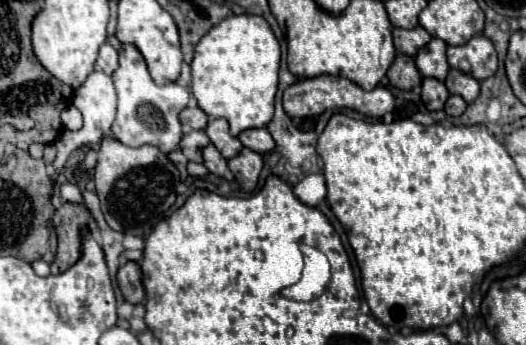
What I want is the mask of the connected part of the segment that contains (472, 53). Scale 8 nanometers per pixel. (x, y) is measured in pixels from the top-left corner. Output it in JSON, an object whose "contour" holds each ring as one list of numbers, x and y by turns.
{"contour":[[482,34,472,36,472,40,468,40,462,46,448,46,448,64,452,68,458,68,458,62,462,58,466,58,472,64,474,68,472,76,476,80,490,78,498,70,498,58,496,58,494,44]]}

